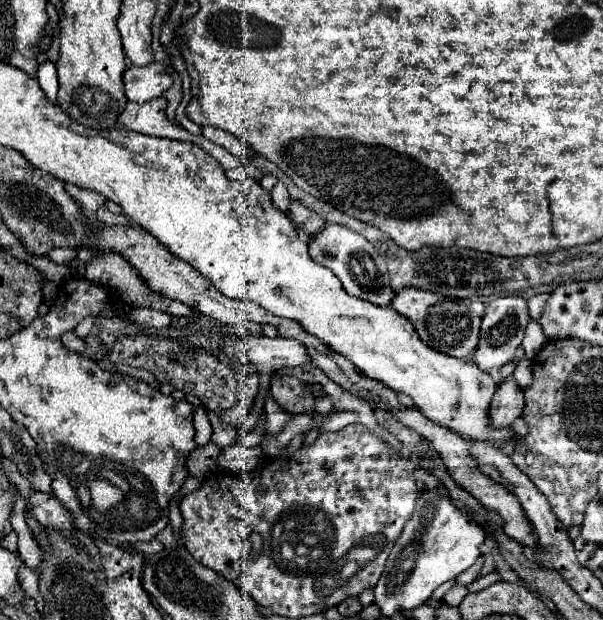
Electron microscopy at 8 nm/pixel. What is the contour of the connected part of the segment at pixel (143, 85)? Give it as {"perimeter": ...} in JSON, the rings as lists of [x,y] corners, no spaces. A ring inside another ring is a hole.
{"perimeter":[[[152,63],[148,67],[128,65],[122,81],[126,99],[134,103],[146,103],[150,99],[156,99],[172,85],[172,79],[164,73],[162,63]]]}

